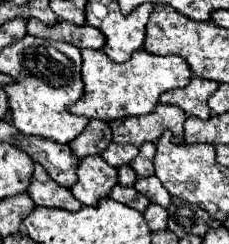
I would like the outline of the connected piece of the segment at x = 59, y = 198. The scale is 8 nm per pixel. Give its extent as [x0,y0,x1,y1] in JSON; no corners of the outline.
[27,164,81,212]

